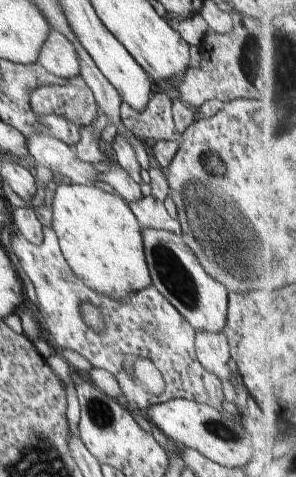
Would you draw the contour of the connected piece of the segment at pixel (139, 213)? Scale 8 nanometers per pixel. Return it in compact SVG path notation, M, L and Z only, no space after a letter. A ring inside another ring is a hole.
M143 196L139 201L130 203L129 207L136 215L142 229L162 229L182 236L179 220L172 218L167 213L164 203L156 197Z

